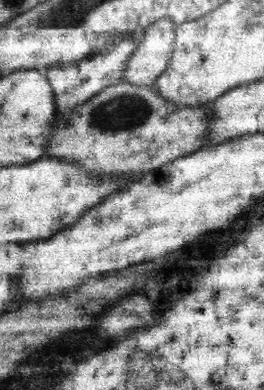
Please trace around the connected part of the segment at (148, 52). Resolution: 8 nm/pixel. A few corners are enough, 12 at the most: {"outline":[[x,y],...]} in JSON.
{"outline":[[170,18],[145,28],[123,82],[155,84],[171,60]]}

